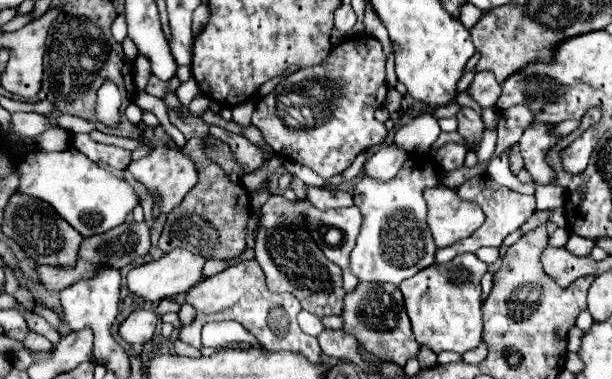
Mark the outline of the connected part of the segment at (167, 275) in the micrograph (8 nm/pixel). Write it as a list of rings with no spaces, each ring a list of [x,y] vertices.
[[[172,249],[158,261],[150,261],[146,265],[134,267],[128,273],[128,291],[152,303],[162,301],[166,297],[174,297],[178,293],[186,293],[190,287],[194,287],[202,279],[202,265],[204,265],[204,257],[194,255],[186,249]]]

